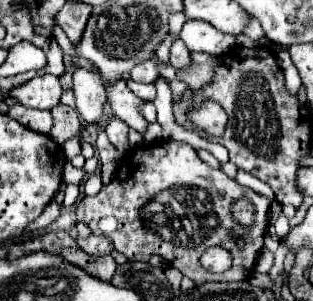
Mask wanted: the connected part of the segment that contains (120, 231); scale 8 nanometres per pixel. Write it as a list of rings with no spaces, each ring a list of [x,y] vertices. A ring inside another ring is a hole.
[[[156,142],[150,146],[132,148],[130,154],[122,160],[114,180],[108,186],[104,186],[96,196],[92,196],[92,198],[86,196],[86,202],[78,204],[76,216],[78,216],[78,220],[86,222],[94,234],[108,236],[114,242],[114,248],[120,254],[124,254],[128,260],[148,262],[152,254],[158,254],[166,260],[166,264],[178,268],[184,276],[188,276],[196,284],[204,284],[204,282],[214,282],[214,280],[242,282],[250,276],[250,272],[254,270],[256,258],[262,250],[262,244],[264,244],[264,234],[268,228],[268,208],[270,208],[270,200],[266,196],[260,196],[254,190],[236,184],[222,170],[210,168],[208,164],[200,162],[196,150],[190,144]],[[240,198],[248,198],[256,206],[256,224],[250,228],[250,232],[246,232],[240,224],[236,224],[230,214],[230,204]],[[230,232],[232,234],[242,232],[246,236],[246,238],[242,238],[242,242],[244,242],[242,248],[238,248],[236,238]],[[210,246],[222,246],[232,254],[232,268],[228,272],[214,276],[200,266],[200,256]]]

